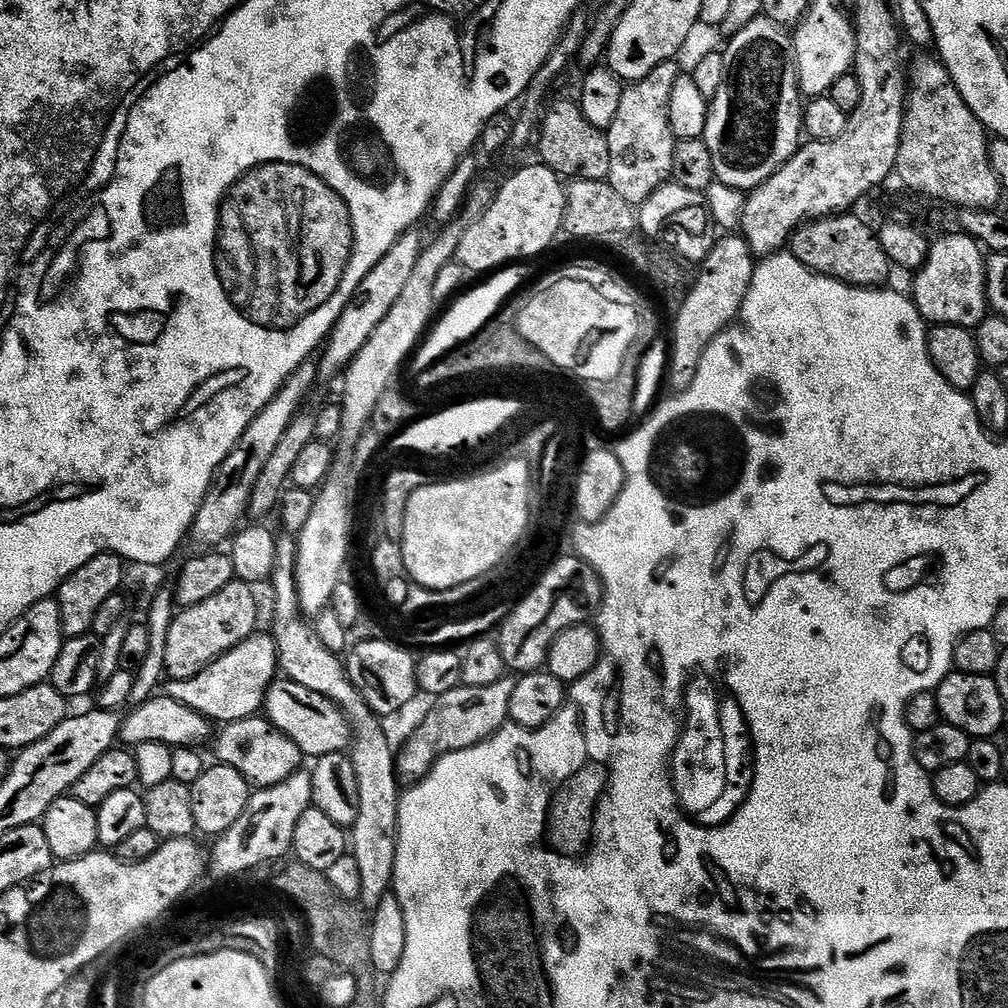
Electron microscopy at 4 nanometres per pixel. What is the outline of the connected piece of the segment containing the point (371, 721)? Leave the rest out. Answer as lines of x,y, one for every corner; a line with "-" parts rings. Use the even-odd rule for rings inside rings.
280,566
274,573
276,584
276,617
272,620
270,635
276,642
280,656
279,667
289,681
308,687
327,700
333,700
344,712
350,725
350,755
354,774
358,778
358,822
350,829
350,855
357,859
361,875
359,903
374,910
389,895
393,887
392,875
396,865
396,837
400,826
401,785
396,775
397,753
384,733
381,717
372,711
364,696
348,677
345,661
330,651
318,638
315,627
308,624
301,611
299,590
296,588
295,567

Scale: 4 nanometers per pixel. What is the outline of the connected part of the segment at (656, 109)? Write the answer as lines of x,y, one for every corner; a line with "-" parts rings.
649,78
629,85
622,96
618,116
606,130
610,148
610,170
607,182
614,191
633,208
644,204
646,198
663,185
672,175
676,154
676,137
669,124
669,106
672,92
671,81

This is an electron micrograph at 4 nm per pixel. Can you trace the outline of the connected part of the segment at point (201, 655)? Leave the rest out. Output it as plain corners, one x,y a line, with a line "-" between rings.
235,579
218,590
214,598
206,598
206,602
198,602
177,611
170,626
170,634
166,634
164,651
164,670
172,680
194,678
217,658
257,635
256,623
260,620
260,608
256,605
256,596
252,592
255,592
253,585

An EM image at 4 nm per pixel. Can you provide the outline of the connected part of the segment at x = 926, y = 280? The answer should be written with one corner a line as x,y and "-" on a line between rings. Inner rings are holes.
955,235
944,236
929,247
928,260
915,273
916,285
910,291
910,296
929,325
975,330
990,315
988,285
981,275
986,268
986,252
972,237
-
976,272
980,272
980,276

